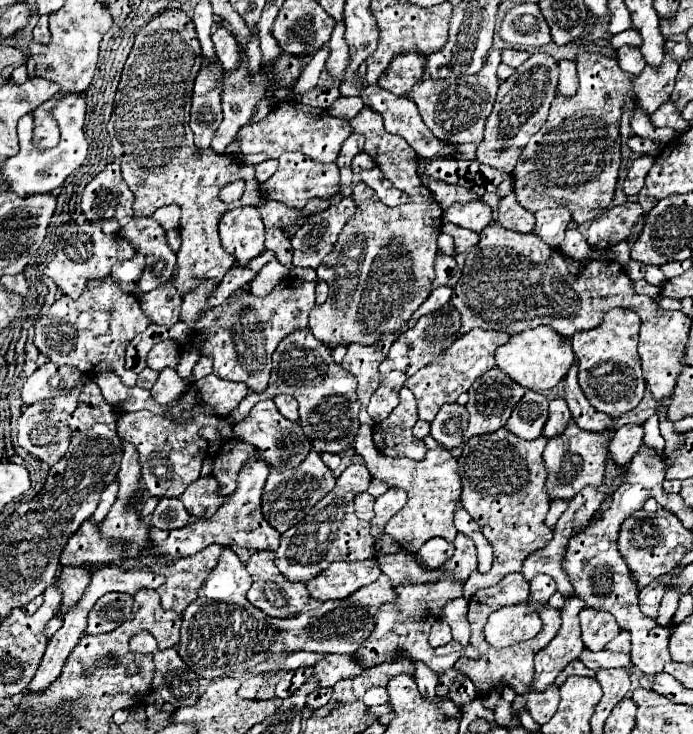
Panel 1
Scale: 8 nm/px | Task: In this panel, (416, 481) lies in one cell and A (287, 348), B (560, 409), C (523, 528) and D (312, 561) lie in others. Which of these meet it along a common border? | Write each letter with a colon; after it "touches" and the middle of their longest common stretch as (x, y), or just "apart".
A: touches (355, 434)
B: apart
C: touches (460, 482)
D: touches (368, 470)

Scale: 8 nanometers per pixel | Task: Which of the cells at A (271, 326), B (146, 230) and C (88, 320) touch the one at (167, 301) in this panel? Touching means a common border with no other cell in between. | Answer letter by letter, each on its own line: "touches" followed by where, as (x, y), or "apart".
A: touches (180, 308)
B: touches (155, 288)
C: touches (142, 309)

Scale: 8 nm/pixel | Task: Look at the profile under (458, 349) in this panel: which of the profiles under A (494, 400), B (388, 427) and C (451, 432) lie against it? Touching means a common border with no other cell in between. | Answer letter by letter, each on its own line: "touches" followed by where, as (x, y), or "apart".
A: touches (480, 376)
B: touches (414, 398)
C: touches (440, 408)

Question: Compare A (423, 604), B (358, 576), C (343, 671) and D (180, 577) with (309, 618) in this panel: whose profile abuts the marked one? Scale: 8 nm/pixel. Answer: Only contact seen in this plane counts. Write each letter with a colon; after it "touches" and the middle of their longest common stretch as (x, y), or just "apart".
A: touches (374, 620)
B: touches (353, 592)
C: touches (335, 653)
D: touches (204, 581)

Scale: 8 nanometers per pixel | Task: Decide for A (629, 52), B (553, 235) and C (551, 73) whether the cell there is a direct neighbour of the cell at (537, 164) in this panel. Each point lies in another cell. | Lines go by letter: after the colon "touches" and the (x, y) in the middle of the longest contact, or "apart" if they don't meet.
A: touches (628, 72)
B: touches (557, 206)
C: touches (527, 144)

